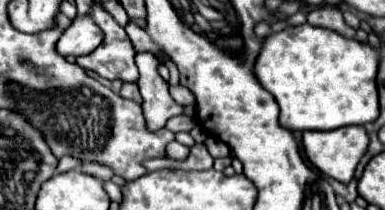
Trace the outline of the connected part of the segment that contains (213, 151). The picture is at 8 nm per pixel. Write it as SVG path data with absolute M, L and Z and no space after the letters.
M206 141L206 147L212 157L228 157L228 153L230 153L230 149L226 149L226 145L222 141Z

